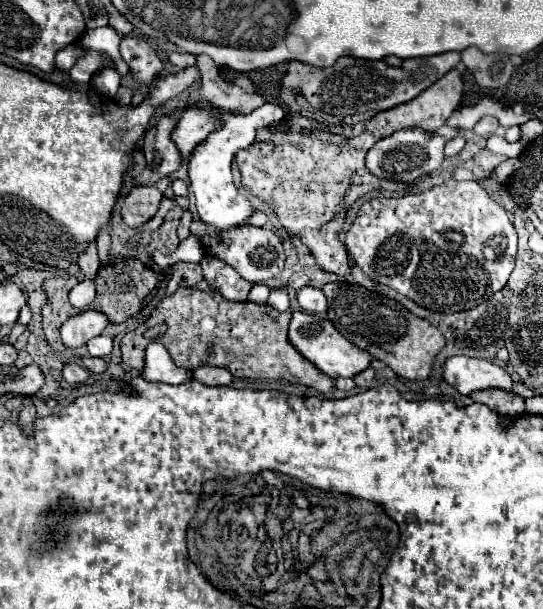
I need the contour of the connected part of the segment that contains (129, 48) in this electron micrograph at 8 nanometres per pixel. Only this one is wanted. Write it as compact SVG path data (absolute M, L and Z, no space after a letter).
M124 37L120 43L120 55L128 63L136 83L144 87L152 87L154 79L164 69L162 59L156 55L152 45L142 37Z

